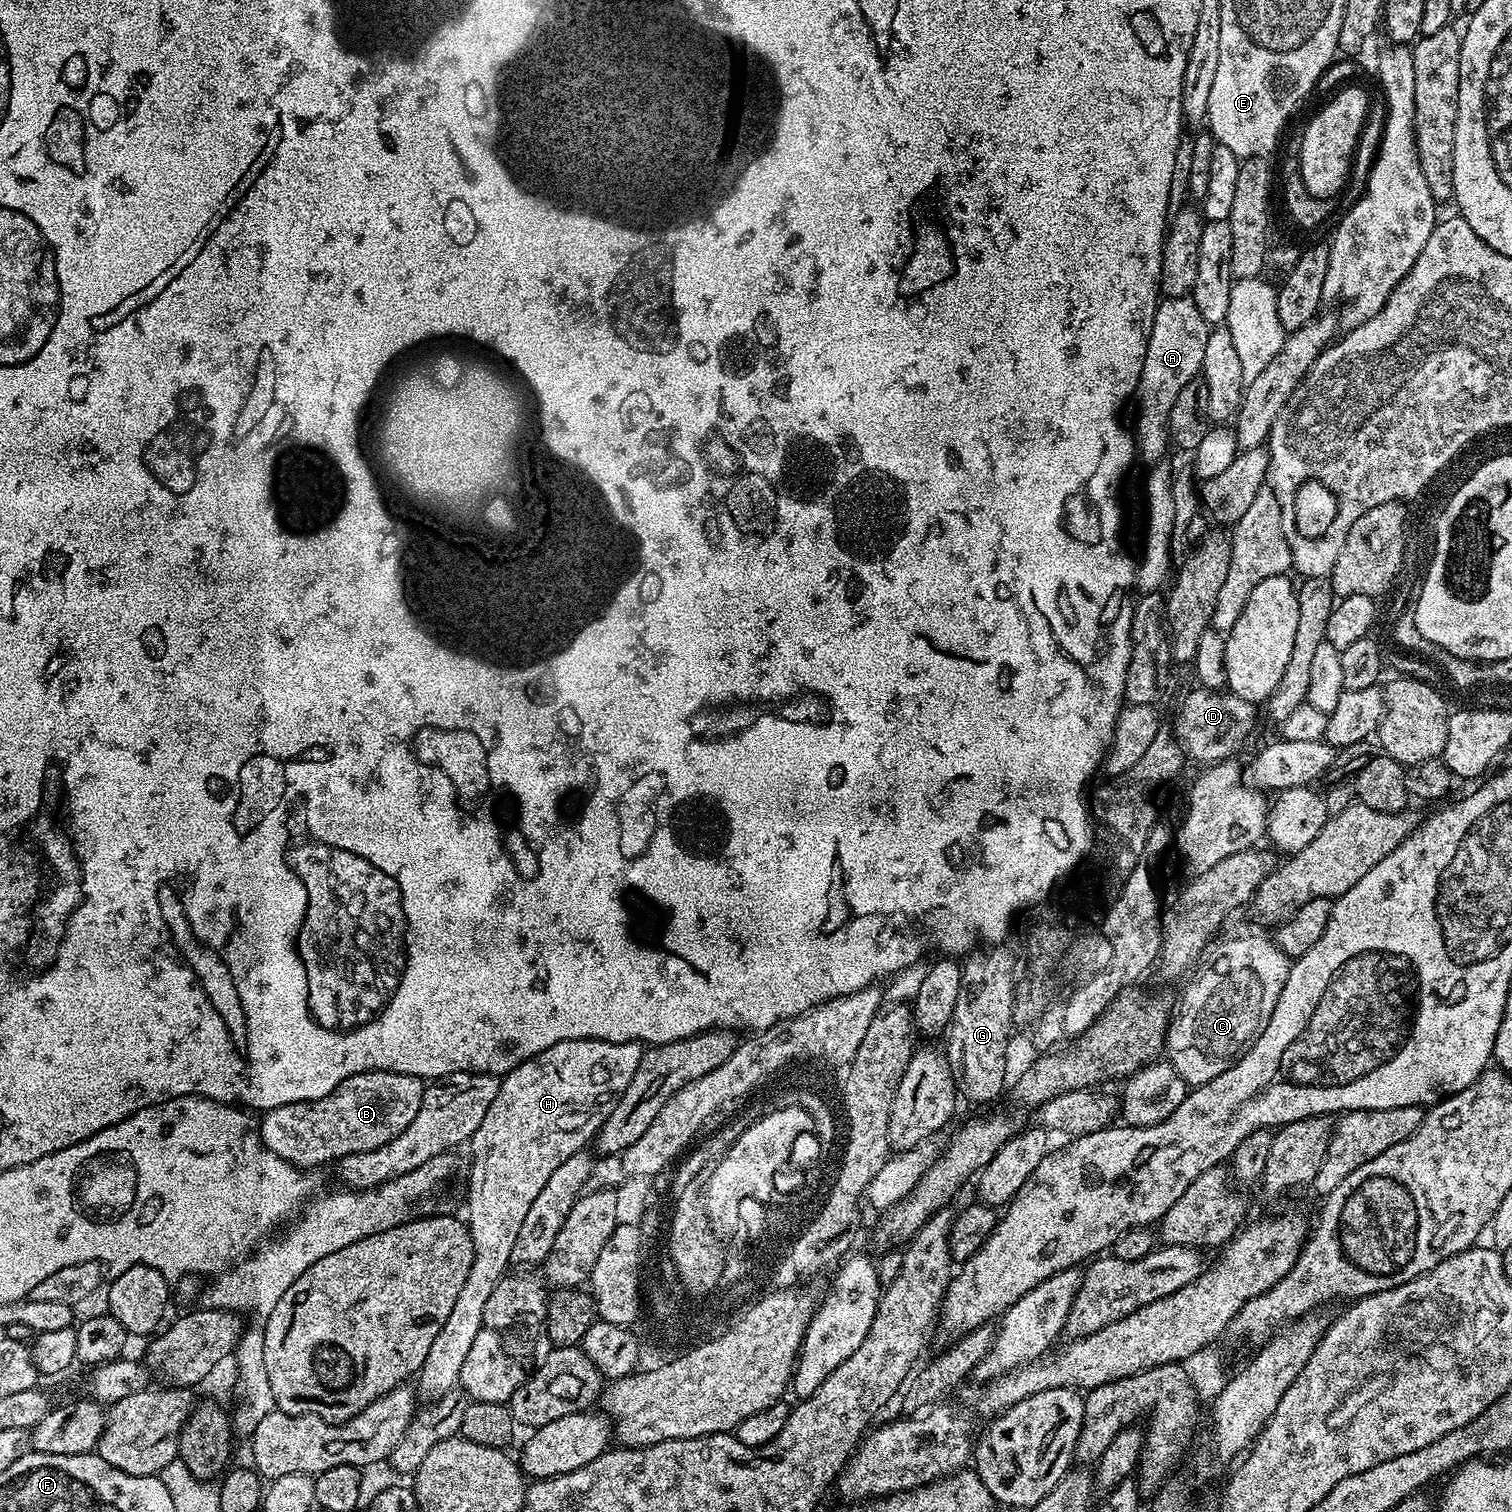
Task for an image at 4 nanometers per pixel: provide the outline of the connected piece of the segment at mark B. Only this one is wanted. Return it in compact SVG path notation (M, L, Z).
M363 1072L354 1074L341 1082L333 1092L317 1100L294 1102L286 1106L267 1109L263 1113L264 1121L258 1125L260 1143L269 1148L275 1156L287 1164L301 1170L316 1168L319 1164L331 1165L339 1162L343 1156L359 1152L373 1152L386 1146L418 1118L426 1084L421 1077L402 1074L401 1072Z

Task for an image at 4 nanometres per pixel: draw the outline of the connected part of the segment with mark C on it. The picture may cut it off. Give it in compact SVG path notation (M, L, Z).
M1240 936L1237 940L1232 940L1220 952L1220 957L1213 962L1209 968L1204 968L1188 985L1184 988L1180 1000L1178 996L1178 1007L1175 1009L1171 1024L1168 1025L1168 1038L1166 1041L1167 1051L1180 1052L1180 1060L1178 1059L1178 1071L1189 1085L1205 1084L1214 1078L1218 1078L1218 1074L1222 1074L1226 1070L1230 1070L1230 1066L1234 1066L1237 1059L1250 1051L1254 1046L1254 1042L1258 1042L1258 1038L1262 1030L1266 1030L1266 1026L1270 1022L1270 1018L1274 1014L1274 1006L1278 1006L1278 998L1282 994L1282 990L1286 986L1286 978L1288 977L1288 969L1290 967L1290 958L1285 954L1283 949L1279 948L1275 939L1264 936Z

